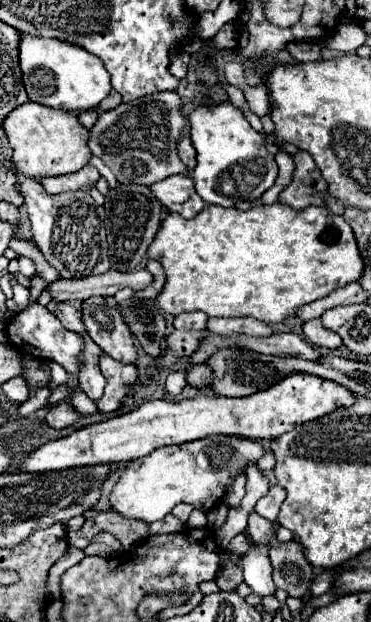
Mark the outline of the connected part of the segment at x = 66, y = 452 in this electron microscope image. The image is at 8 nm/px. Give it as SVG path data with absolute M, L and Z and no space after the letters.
M292 372L272 388L256 392L248 398L196 396L180 402L152 400L128 414L86 426L82 430L76 430L72 436L44 444L42 448L26 456L26 462L20 466L20 470L50 472L50 470L66 470L74 466L128 462L146 456L162 446L194 442L218 434L240 436L248 440L262 440L262 438L270 440L292 430L296 424L316 420L336 410L338 406L352 404L352 400L354 400L352 392L348 392L344 386L304 372Z

